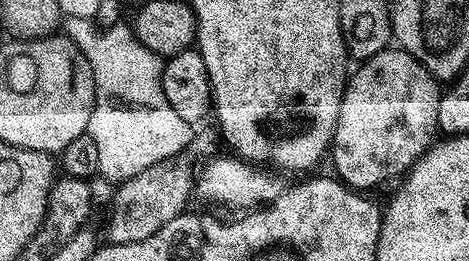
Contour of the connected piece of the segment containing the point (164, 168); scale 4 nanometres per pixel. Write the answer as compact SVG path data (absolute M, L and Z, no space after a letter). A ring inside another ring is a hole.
M186 151L155 163L139 175L120 182L117 195L113 199L113 215L109 223L108 240L112 244L139 243L155 235L159 227L167 227L171 219L186 212L189 196L195 193L195 169L193 173L192 152Z

